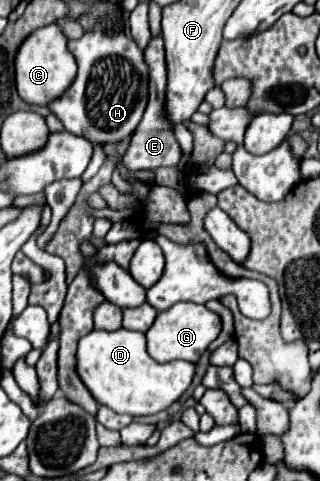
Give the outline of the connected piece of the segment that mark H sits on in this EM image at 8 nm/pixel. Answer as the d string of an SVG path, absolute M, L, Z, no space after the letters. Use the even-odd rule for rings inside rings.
M101 29L85 33L79 39L69 39L67 47L77 61L77 75L75 81L67 87L67 93L63 93L63 97L57 97L57 101L51 101L51 105L47 105L51 113L59 117L59 121L67 131L75 135L83 135L93 143L117 143L123 137L131 135L139 125L143 111L147 107L149 75L147 75L147 63L143 61L143 51L125 33L107 37Z

